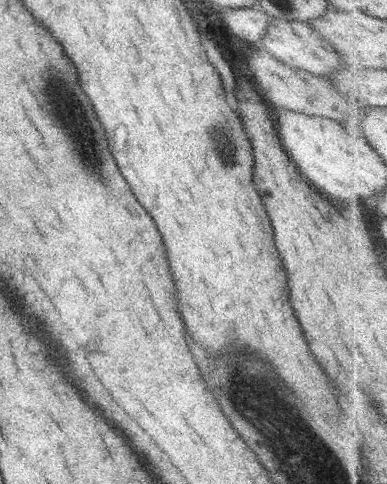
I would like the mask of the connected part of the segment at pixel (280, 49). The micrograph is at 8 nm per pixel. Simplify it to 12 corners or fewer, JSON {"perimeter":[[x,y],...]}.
{"perimeter":[[272,18],[259,45],[294,69],[327,76],[333,46],[305,21]]}

